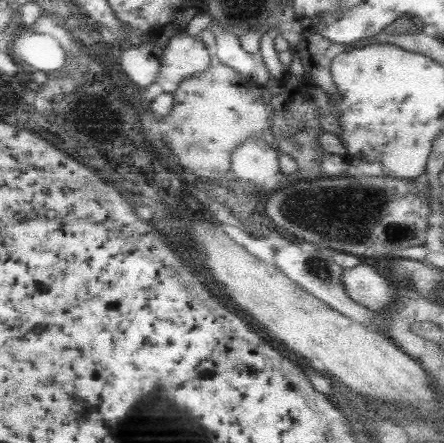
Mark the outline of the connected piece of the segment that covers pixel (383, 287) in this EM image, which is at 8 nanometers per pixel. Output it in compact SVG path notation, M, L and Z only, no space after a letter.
M355 265L341 271L341 282L351 301L376 313L383 313L393 301L393 281L371 265Z

